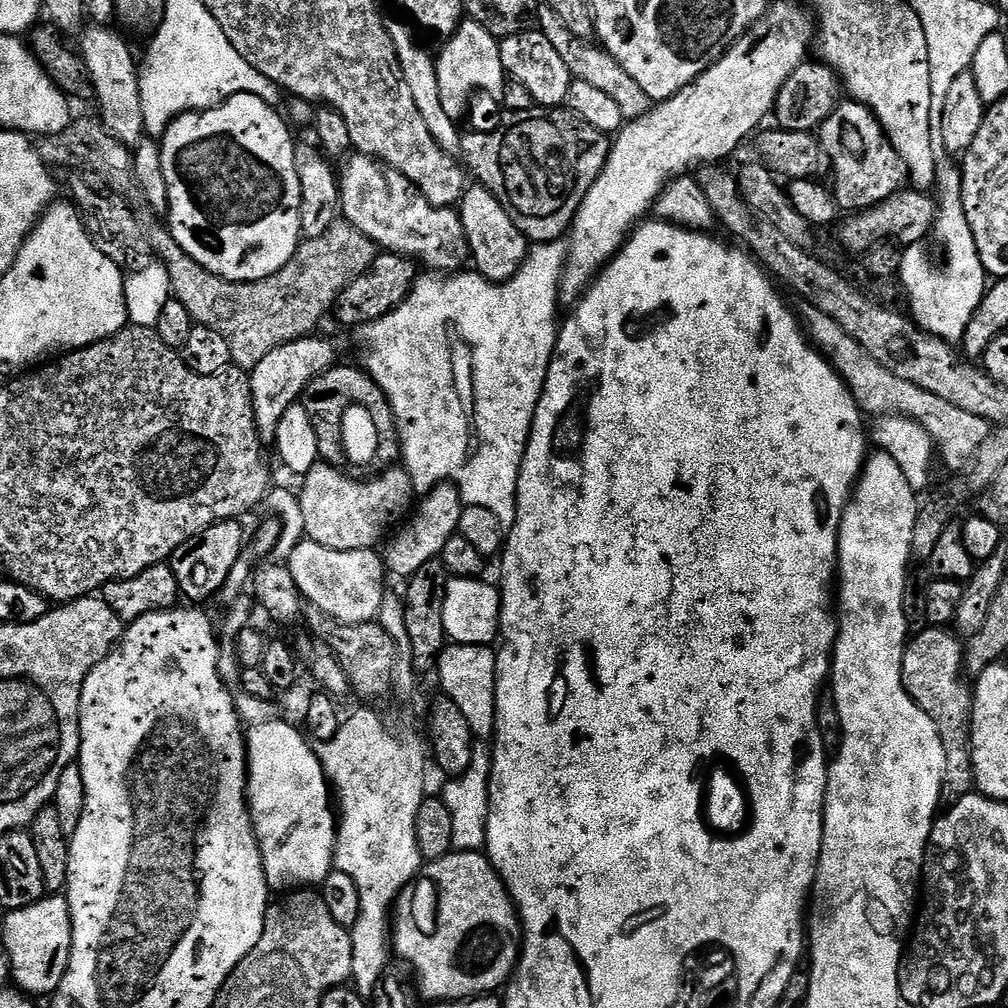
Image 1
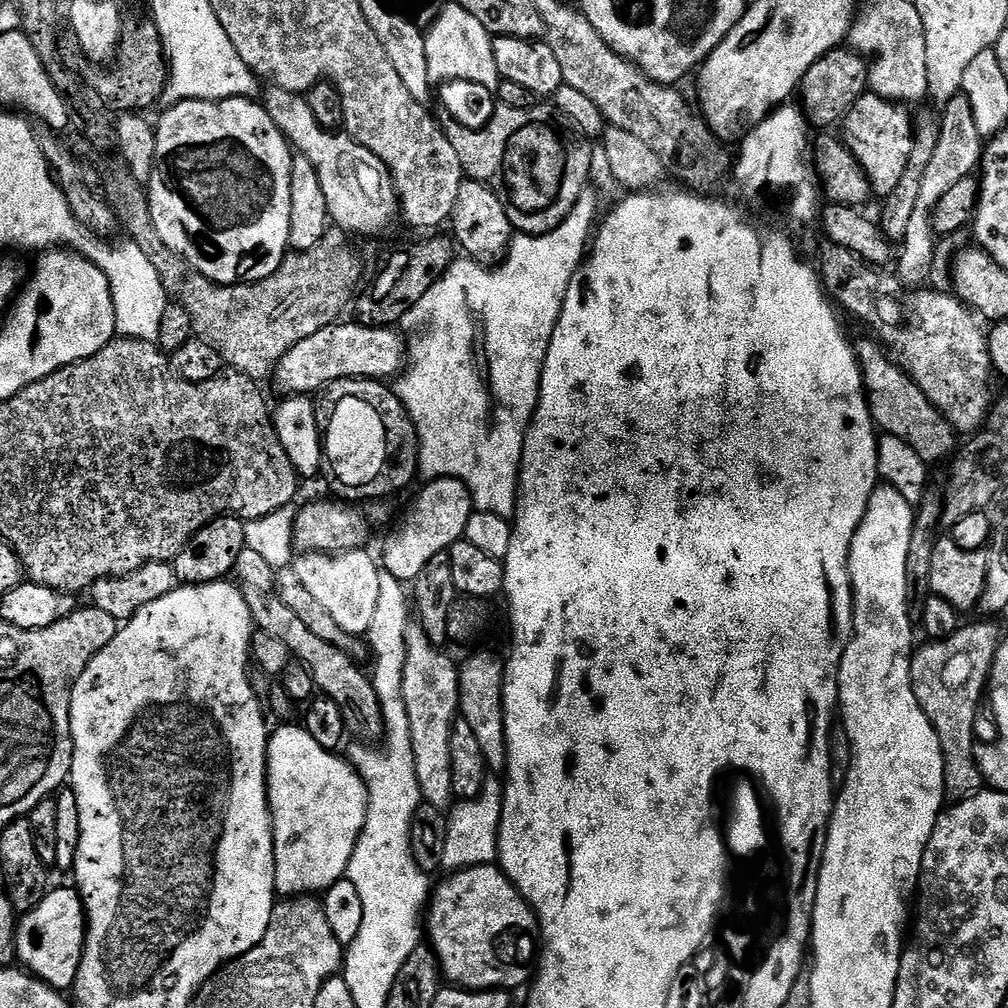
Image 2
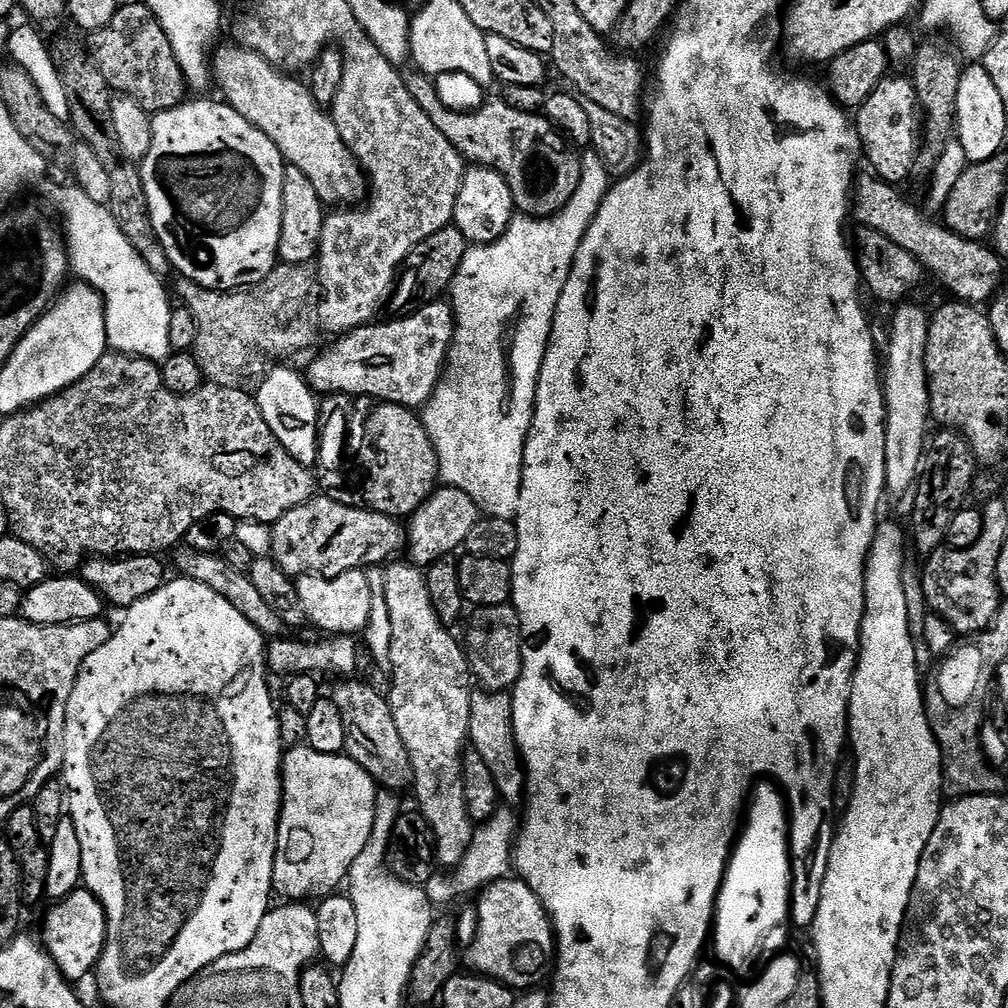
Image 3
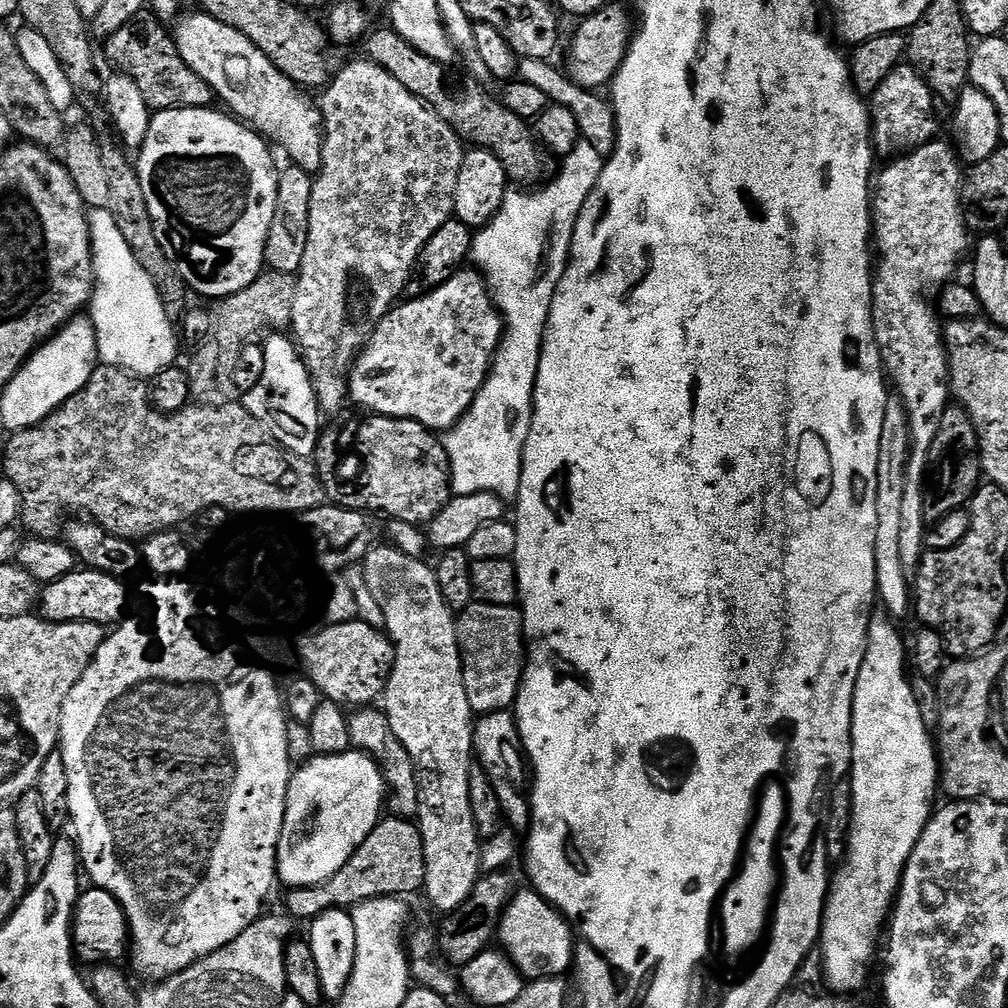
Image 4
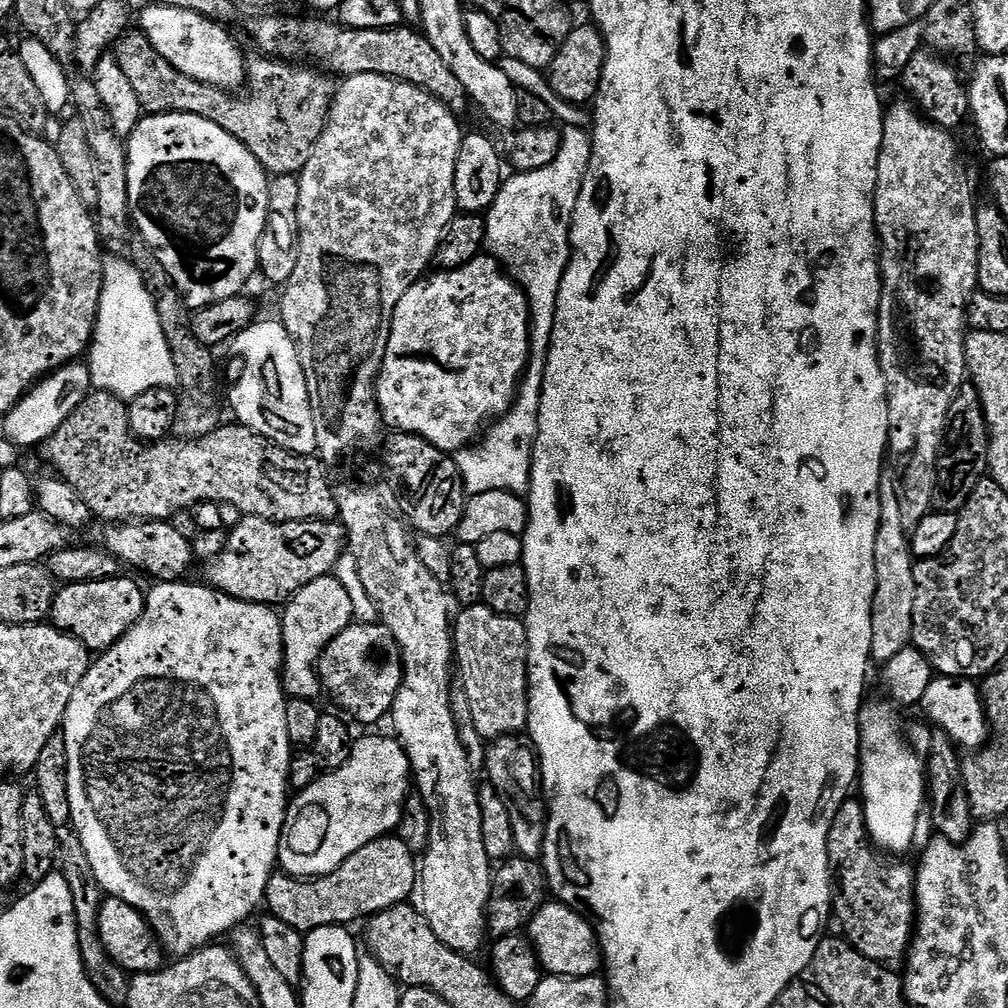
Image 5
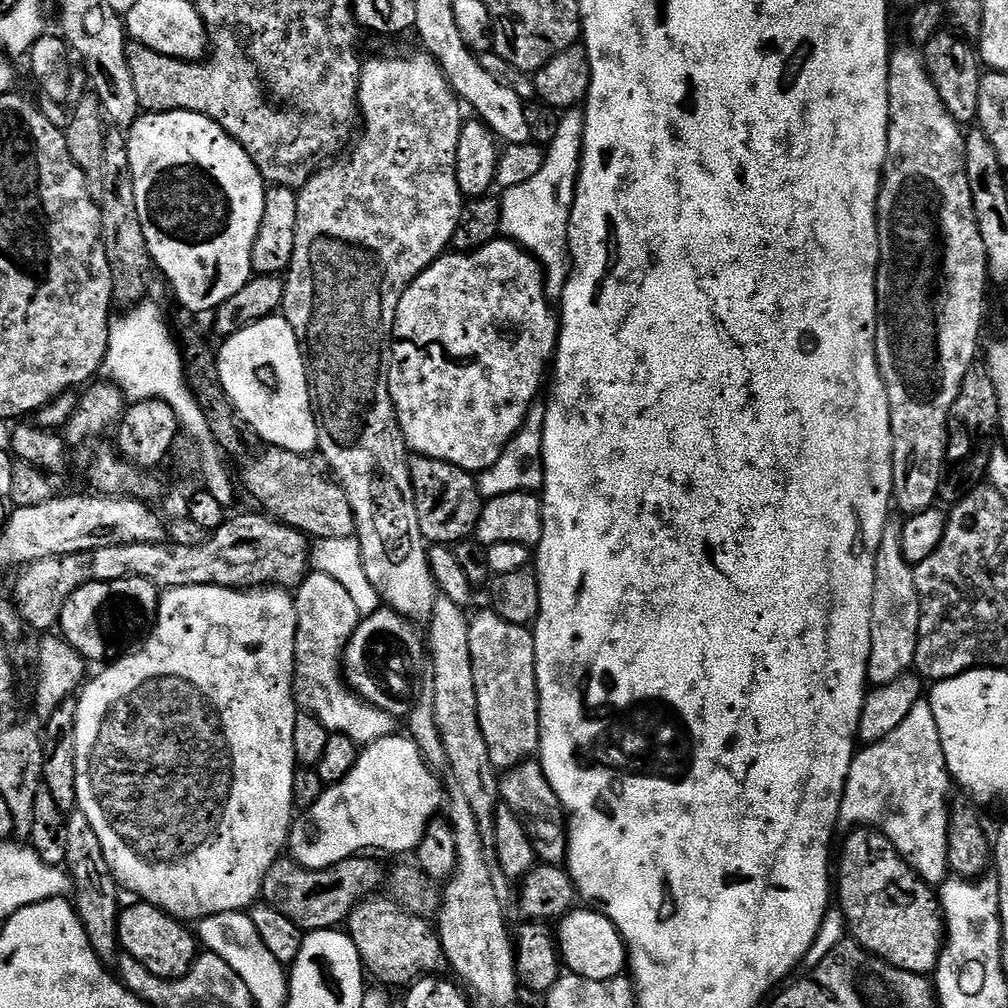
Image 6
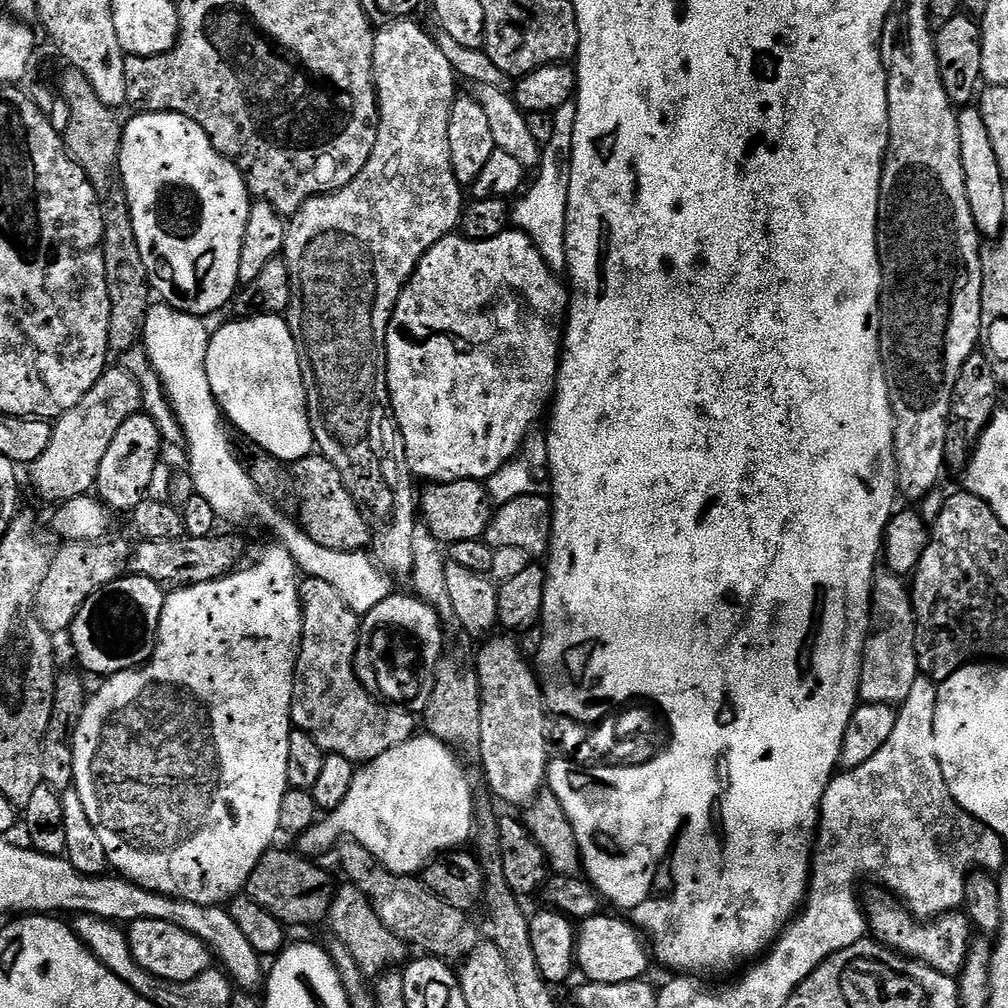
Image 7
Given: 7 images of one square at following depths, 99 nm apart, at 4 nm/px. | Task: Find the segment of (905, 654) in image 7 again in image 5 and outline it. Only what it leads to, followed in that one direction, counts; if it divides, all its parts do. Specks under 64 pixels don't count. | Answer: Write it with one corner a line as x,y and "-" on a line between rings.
885,474
880,478
880,521
878,538
874,538
874,574
876,589
872,599
872,660
883,662
894,658
898,650
909,647
912,638
912,619
914,618
914,570
912,565
912,545
909,533
902,526
902,510
898,507
898,494
894,494
894,478

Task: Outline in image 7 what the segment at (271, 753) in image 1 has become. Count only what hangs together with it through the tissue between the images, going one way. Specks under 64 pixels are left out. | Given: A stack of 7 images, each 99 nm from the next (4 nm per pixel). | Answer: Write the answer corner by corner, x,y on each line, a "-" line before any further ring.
417,734
402,746
394,746
394,750
386,750
386,754
378,754
378,758
359,765
342,806
305,828
298,838
299,851
309,858
316,858
323,848
330,847
332,843
333,847
341,838
351,838
370,850
373,858
395,876
416,876
429,860
446,852
463,849
467,845
464,843
473,839
478,807
472,797
472,780
463,762
455,755
459,756
438,738

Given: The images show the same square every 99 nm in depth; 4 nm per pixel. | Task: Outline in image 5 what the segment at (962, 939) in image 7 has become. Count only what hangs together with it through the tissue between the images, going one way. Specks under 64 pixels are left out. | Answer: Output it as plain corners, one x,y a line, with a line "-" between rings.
855,799
845,800
838,814
834,814
834,822
830,822
830,834
826,838
828,873
832,879
832,916
840,923
839,931
843,939
847,940
854,950
858,950
858,954
881,962
903,961
914,932
916,874
911,863
899,864
896,861
899,859
879,851
872,843
866,826
863,803

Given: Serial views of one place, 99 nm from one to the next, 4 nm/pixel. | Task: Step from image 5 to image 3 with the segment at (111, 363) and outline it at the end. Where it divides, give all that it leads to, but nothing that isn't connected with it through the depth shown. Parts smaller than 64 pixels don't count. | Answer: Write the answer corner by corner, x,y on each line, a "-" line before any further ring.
69,186
69,188
56,188
52,192
52,200
56,203
56,208
60,211
60,216
64,219
64,224
62,223
62,235
68,245
68,262
73,273
76,272
83,283
88,284
92,288
95,288
97,292
104,299
104,313
106,314
106,330
107,330
107,340
109,347
113,351
124,352
128,355
140,356
146,360
155,360
157,362
163,362
166,357
170,356
171,346
170,346
170,318
172,317
172,302
168,300
168,294
163,286
163,279
156,274
146,265
146,262
141,255
134,250
134,246
130,245
130,240
126,238
123,234
121,228
117,224
117,220
112,216
112,209
109,205
99,204
94,202
94,198
90,198
84,193
80,188
75,186

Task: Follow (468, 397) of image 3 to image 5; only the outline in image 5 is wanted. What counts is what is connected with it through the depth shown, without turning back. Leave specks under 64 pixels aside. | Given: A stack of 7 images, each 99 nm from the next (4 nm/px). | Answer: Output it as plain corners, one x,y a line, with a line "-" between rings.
565,127
560,138
558,158
554,158
550,166
542,166
542,170
509,175
509,180
507,177
501,183
498,198
494,198
492,207
486,213
484,239
487,251
501,265
509,269
516,268
514,279
528,299
530,355
516,399
512,401
512,409
495,421
479,442
455,453
460,481
464,483
468,496
486,494
486,490
508,490
517,494
528,491
532,473
532,448
536,445
540,417
544,363
554,330
558,290
562,286
564,271
568,268
572,215
591,157
591,135
582,128

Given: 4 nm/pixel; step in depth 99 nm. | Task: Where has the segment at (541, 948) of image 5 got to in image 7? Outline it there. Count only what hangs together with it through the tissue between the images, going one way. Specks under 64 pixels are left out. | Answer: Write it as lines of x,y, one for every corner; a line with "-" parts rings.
601,914
583,921
576,933
575,967
579,971
581,968
583,979
593,984
617,984
641,979
648,968
648,960
650,964
650,952
641,933
627,919
612,916

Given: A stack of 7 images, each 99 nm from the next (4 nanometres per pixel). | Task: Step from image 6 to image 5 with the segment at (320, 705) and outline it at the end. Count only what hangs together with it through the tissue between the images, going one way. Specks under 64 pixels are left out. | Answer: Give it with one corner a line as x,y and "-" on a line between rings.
335,575
314,578
302,590
298,590
292,599
282,608
282,642
284,643
284,667
282,679
285,693
293,700
316,700
322,692
318,665
320,656
353,623
350,594
346,594
346,586
338,582

